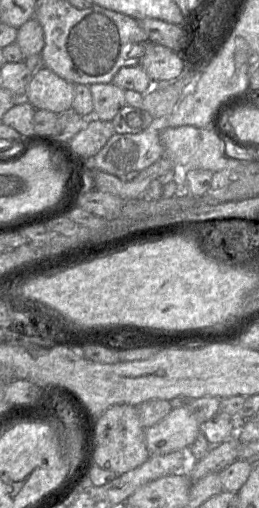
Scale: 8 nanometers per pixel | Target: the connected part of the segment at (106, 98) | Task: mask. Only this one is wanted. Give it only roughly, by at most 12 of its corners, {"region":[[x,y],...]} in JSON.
{"region":[[113,83],[89,87],[93,117],[111,122],[126,105]]}

